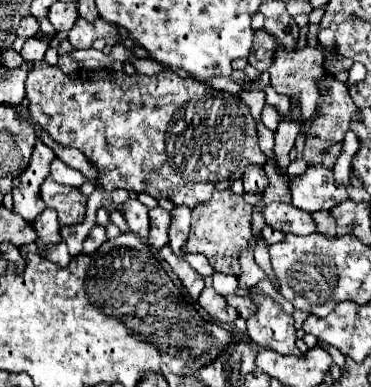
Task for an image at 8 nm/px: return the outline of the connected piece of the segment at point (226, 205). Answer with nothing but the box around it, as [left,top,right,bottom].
[186,189,258,277]

